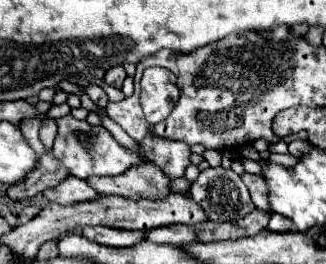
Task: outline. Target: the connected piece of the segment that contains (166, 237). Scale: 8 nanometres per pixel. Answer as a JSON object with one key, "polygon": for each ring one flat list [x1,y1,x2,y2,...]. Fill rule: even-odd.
{"polygon":[[164,225,150,229,146,231,144,239,152,243,172,243,172,245,184,245,196,241,196,237,192,235,192,227,184,227,184,225]]}

